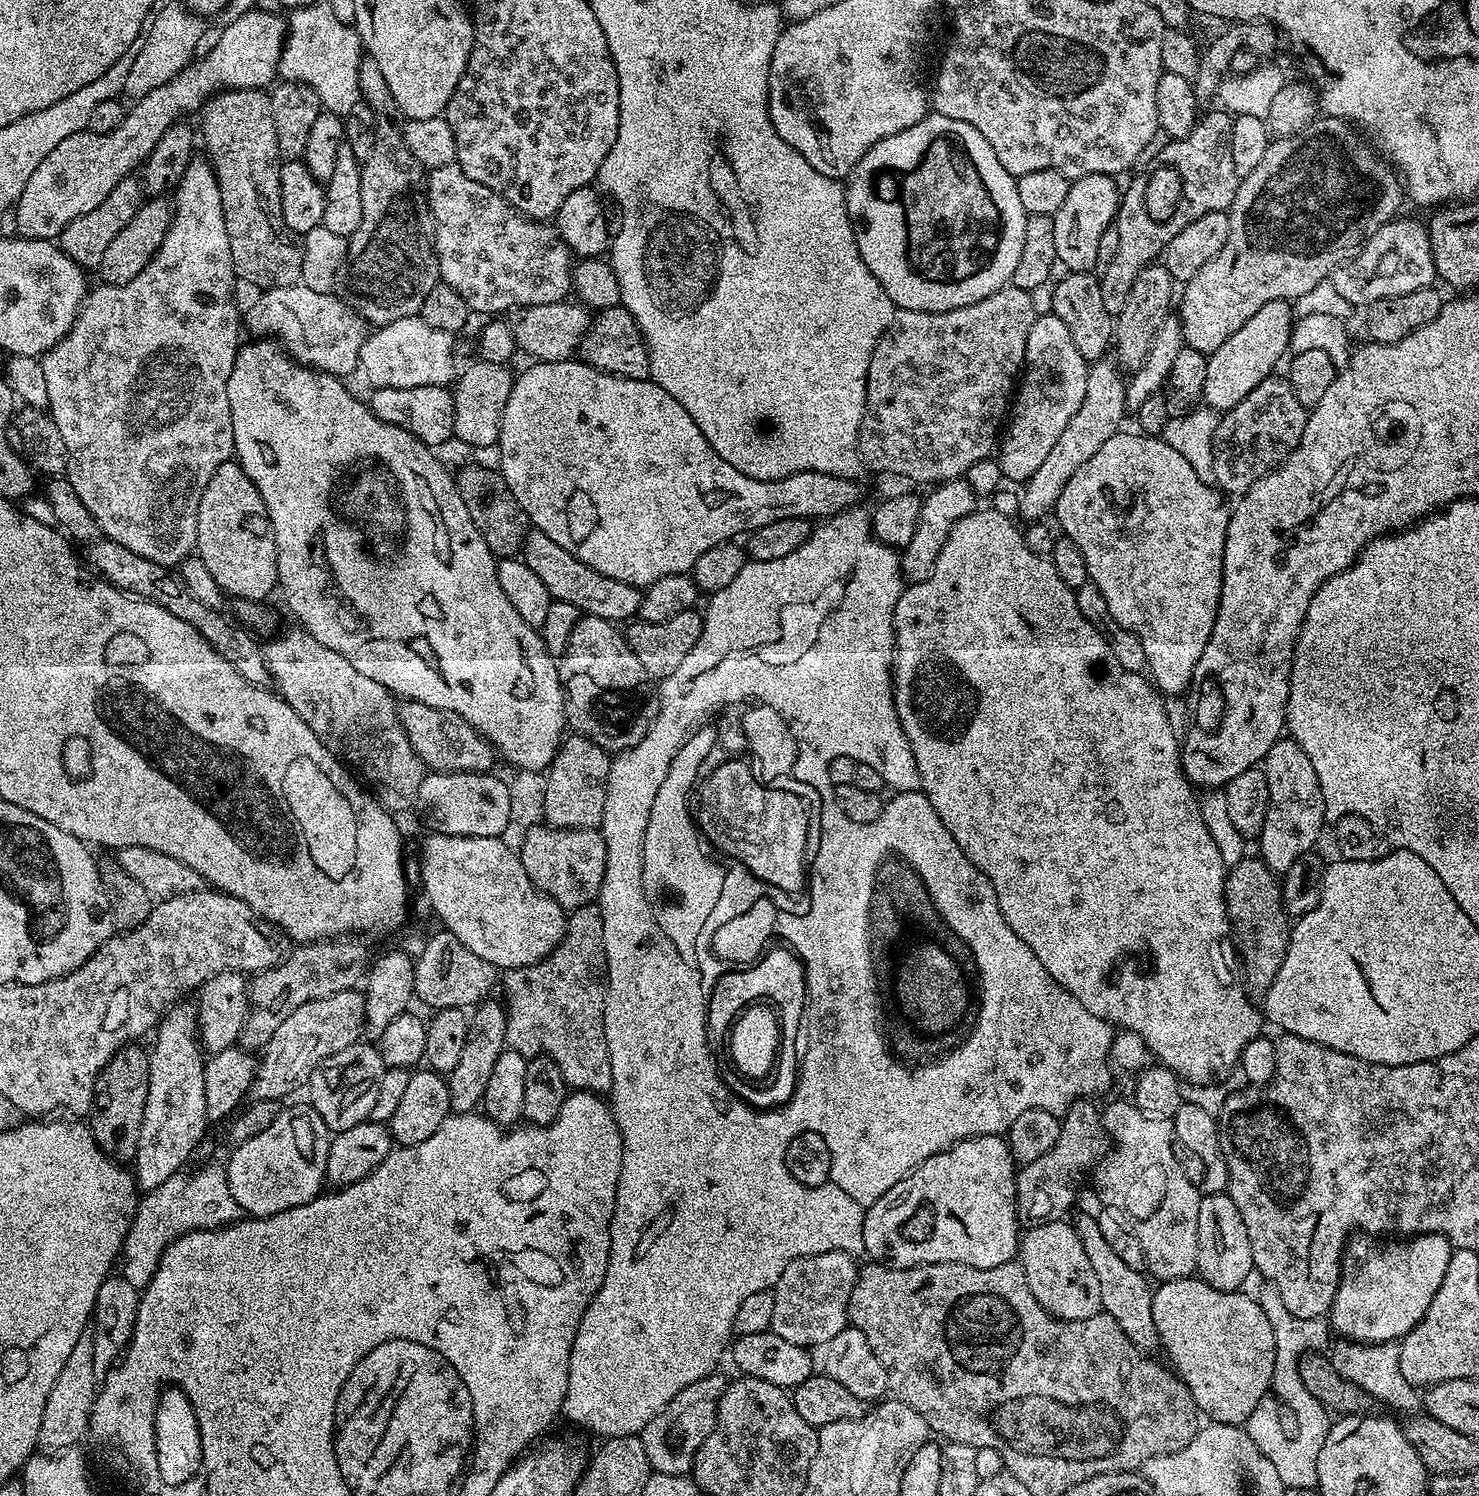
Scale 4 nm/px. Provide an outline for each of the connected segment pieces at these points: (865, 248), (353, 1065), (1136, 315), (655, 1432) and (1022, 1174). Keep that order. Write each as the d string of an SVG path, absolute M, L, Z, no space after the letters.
M929 114L922 122L902 130L898 134L890 134L890 138L882 138L854 166L854 170L846 177L846 191L844 204L848 208L848 217L852 219L854 238L858 242L858 254L862 262L878 278L882 290L890 297L897 309L918 310L919 312L949 312L962 306L970 306L990 294L994 294L999 288L1005 287L1011 281L1014 274L1014 266L1018 266L1018 257L1022 255L1022 237L1026 235L1026 218L1022 202L1018 199L1018 186L1016 177L1011 176L998 162L998 154L994 154L990 142L974 130L966 122L958 122L954 118Z
M357 1042L346 1050L338 1050L338 1054L317 1066L306 1085L306 1092L312 1095L310 1105L321 1115L329 1130L338 1133L371 1117L374 1098L378 1098L378 1082L382 1082L385 1067L379 1047L368 1042Z
M1160 262L1146 265L1142 274L1138 274L1138 278L1134 280L1134 286L1130 288L1130 298L1114 320L1114 359L1121 369L1134 370L1138 366L1142 366L1142 362L1146 362L1146 354L1150 354L1150 342L1154 342L1154 334L1158 334L1158 326L1162 326L1162 322L1173 311L1174 292L1172 296L1172 287L1174 287L1172 275L1164 269L1163 263Z
M720 1374L703 1376L698 1382L690 1382L686 1390L678 1390L670 1402L638 1434L642 1446L646 1449L646 1456L650 1458L653 1473L674 1474L688 1476L692 1470L692 1459L696 1452L710 1438L710 1430L716 1425L718 1402L722 1398L726 1387L726 1380Z
M1091 1099L1078 1100L1063 1113L1060 1137L1042 1158L1023 1165L1016 1174L1016 1215L1025 1225L1046 1224L1049 1220L1064 1220L1076 1204L1084 1168L1095 1169L1108 1153L1110 1141L1104 1128L1104 1118Z

